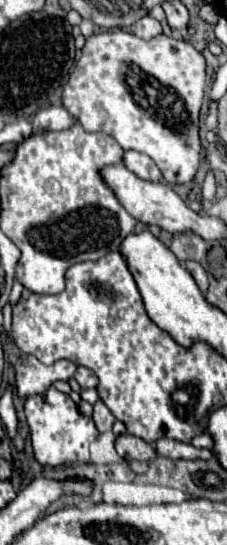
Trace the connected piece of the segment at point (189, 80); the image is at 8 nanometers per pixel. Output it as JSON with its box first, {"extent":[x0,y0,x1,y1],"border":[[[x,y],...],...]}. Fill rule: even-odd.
{"extent":[62,29,206,183],"border":[[[110,29],[86,39],[82,57],[64,87],[62,103],[86,131],[106,133],[114,137],[122,149],[136,149],[150,155],[168,183],[190,183],[200,163],[198,113],[204,99],[204,85],[206,61],[184,39],[156,35],[144,41],[124,29]]]}

